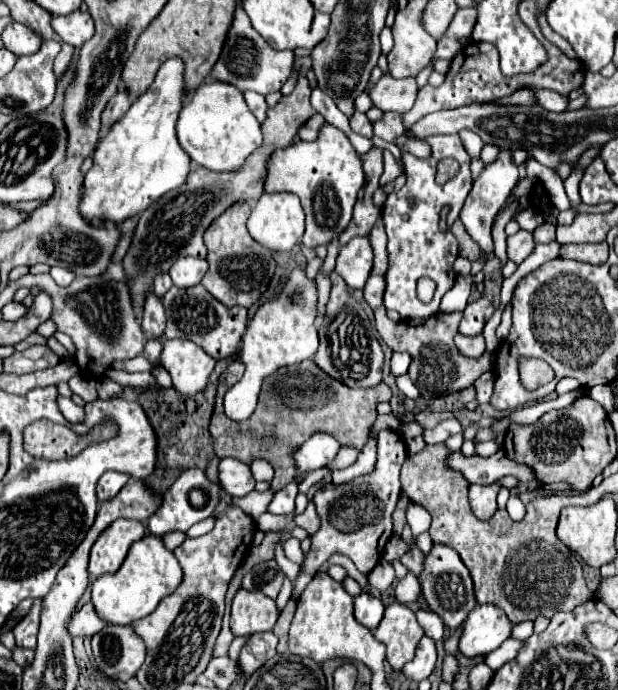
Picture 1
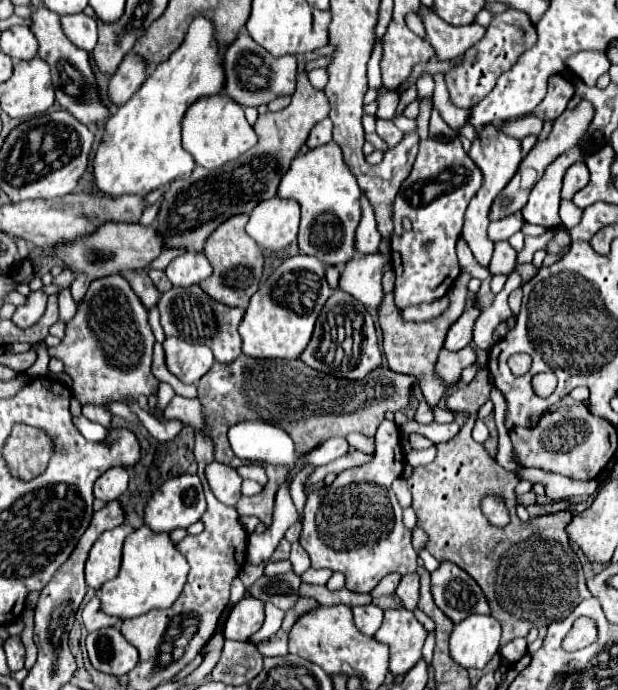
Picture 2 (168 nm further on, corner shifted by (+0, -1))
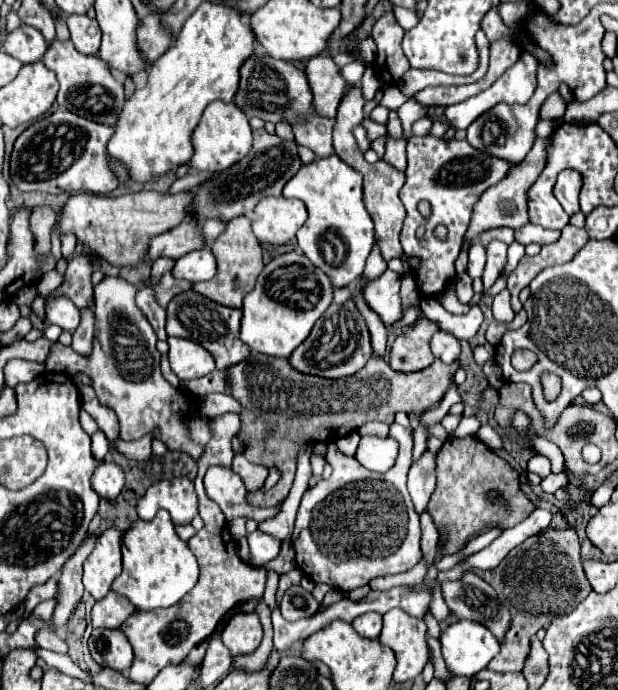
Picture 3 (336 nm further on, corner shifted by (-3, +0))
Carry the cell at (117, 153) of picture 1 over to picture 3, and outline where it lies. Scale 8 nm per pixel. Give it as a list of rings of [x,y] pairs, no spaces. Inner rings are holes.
[[[203,3],[187,19],[181,33],[175,37],[173,47],[169,47],[149,69],[149,83],[143,89],[137,89],[123,105],[119,121],[115,123],[115,133],[107,145],[109,157],[125,165],[131,181],[149,183],[155,177],[161,177],[169,171],[175,171],[181,165],[187,165],[193,155],[191,133],[197,127],[203,109],[211,101],[231,101],[239,85],[239,67],[245,59],[253,55],[253,31],[241,23],[243,17],[229,7]]]

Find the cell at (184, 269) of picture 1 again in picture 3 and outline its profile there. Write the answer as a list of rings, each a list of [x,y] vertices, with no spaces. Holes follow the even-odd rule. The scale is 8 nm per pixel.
[[[199,249],[177,259],[171,273],[177,279],[187,279],[195,283],[195,281],[209,281],[215,275],[215,269],[217,265],[211,249]]]

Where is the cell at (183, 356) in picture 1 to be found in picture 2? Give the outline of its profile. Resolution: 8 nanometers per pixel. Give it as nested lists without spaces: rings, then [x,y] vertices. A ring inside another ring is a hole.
[[[166,338],[164,350],[168,370],[184,384],[196,384],[214,364],[212,350],[202,344],[190,344],[180,338]]]

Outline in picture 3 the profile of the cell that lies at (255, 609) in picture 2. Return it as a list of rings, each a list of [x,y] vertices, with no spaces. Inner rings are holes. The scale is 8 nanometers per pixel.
[[[255,611],[253,613],[235,613],[221,635],[225,647],[233,655],[255,651],[261,643],[261,637],[263,637],[263,627]]]

